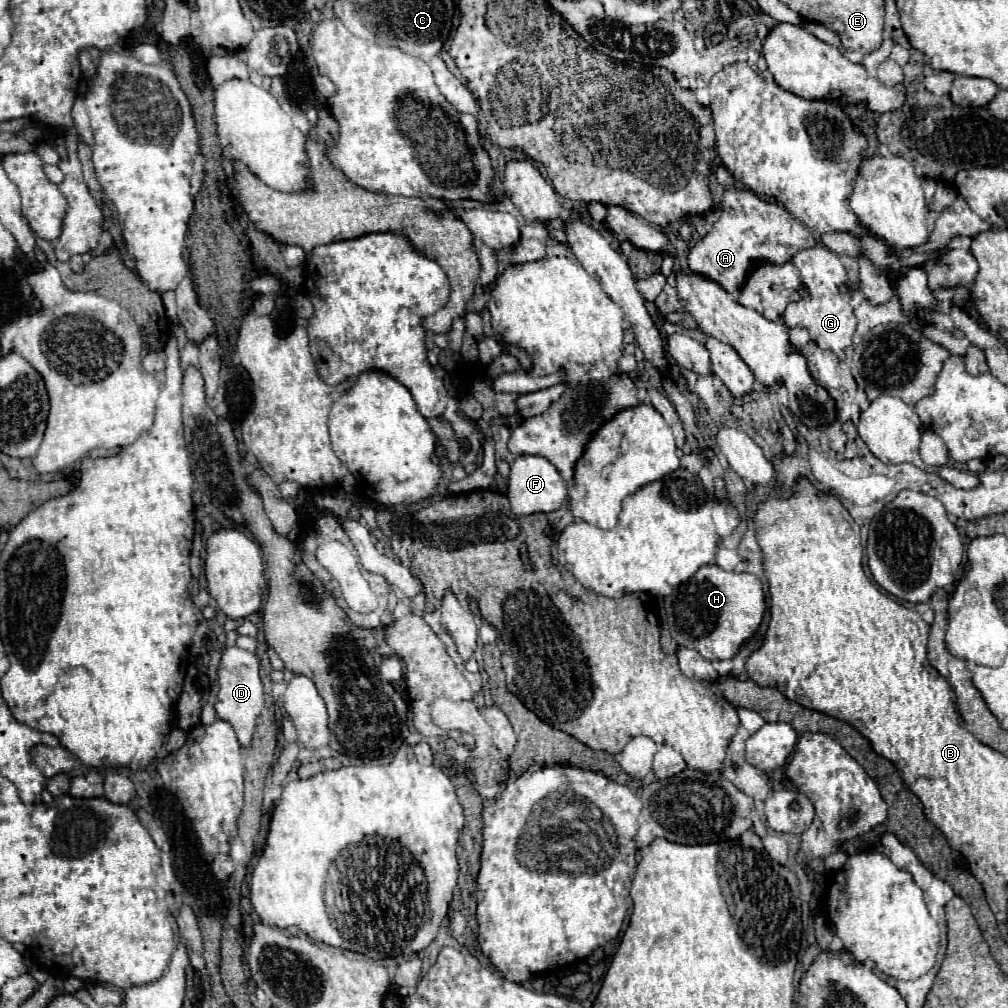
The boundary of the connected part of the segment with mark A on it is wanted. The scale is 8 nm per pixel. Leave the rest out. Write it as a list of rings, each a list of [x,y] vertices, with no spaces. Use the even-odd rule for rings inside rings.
[[[730,188],[722,196],[722,214],[718,222],[714,222],[712,230],[690,248],[688,272],[706,276],[736,296],[744,276],[748,274],[748,266],[752,268],[758,260],[768,260],[772,264],[788,262],[802,246],[802,234],[806,234],[804,228],[806,226],[792,218],[782,204],[762,200],[750,190]],[[766,242],[768,248],[762,248]]]

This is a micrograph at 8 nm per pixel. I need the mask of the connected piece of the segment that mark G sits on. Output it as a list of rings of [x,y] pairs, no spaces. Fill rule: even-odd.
[[[816,244],[812,248],[800,250],[790,260],[802,278],[804,296],[796,302],[790,302],[782,314],[782,322],[788,328],[804,328],[810,334],[810,340],[816,342],[824,350],[842,350],[852,344],[852,336],[856,332],[856,316],[850,306],[850,294],[848,294],[848,276],[846,268],[840,264],[838,254],[830,252],[826,246]]]

